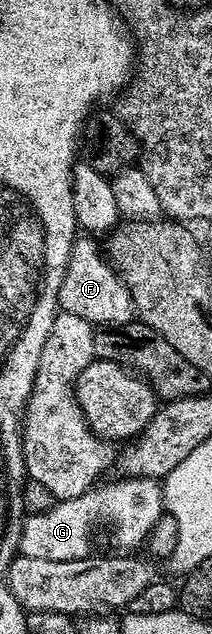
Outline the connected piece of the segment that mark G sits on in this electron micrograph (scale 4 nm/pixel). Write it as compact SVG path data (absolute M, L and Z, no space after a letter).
M121 477L120 482L106 482L75 498L63 498L54 507L31 514L22 524L21 553L36 560L80 560L91 557L94 529L98 522L114 525L114 542L130 552L158 526L166 510L162 482L157 478Z

